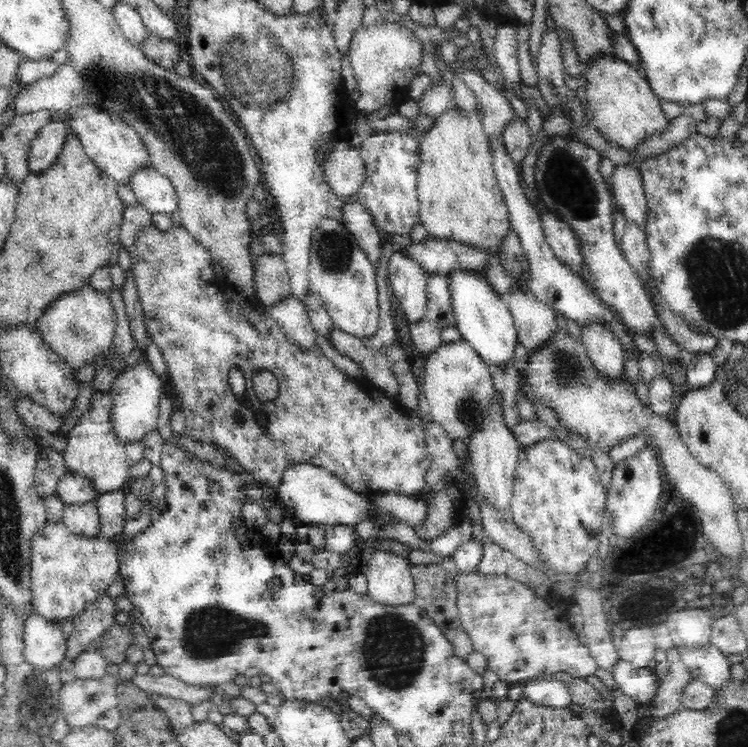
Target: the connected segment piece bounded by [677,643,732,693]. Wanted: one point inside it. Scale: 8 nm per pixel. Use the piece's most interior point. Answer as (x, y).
(707, 664)

